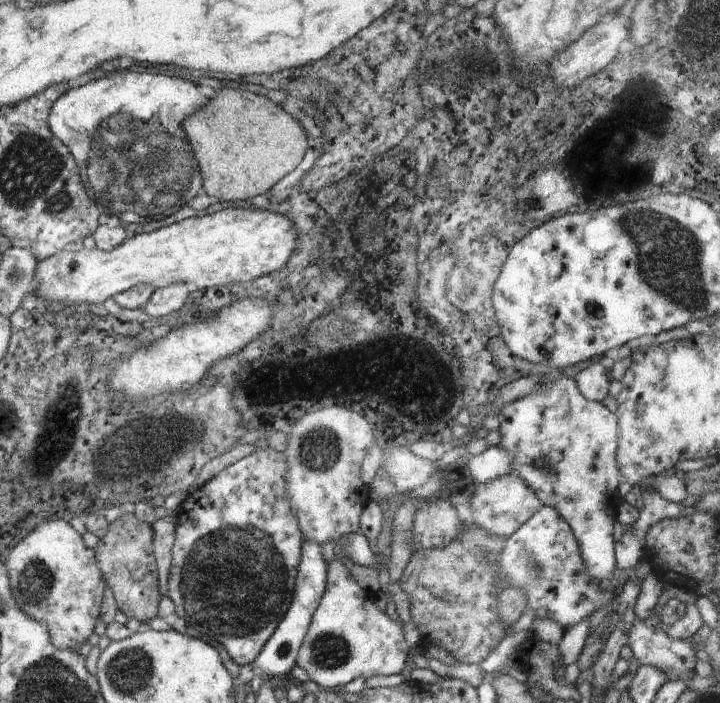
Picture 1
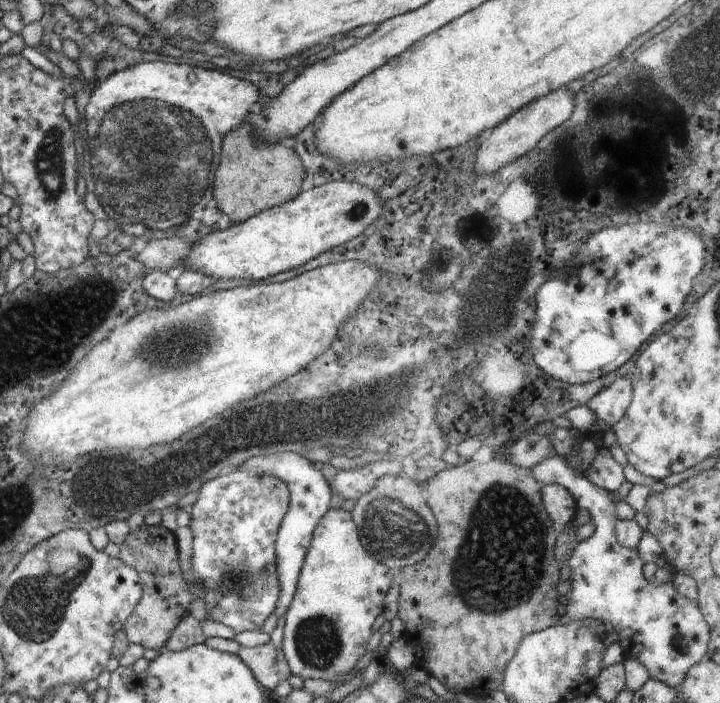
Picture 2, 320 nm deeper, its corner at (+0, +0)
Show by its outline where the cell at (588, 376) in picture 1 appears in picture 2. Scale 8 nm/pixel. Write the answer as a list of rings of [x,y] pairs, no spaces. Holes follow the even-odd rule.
[[[625,377],[614,380],[608,388],[600,390],[593,398],[588,400],[586,406],[595,414],[598,420],[613,427],[626,413],[632,400],[632,384]]]

